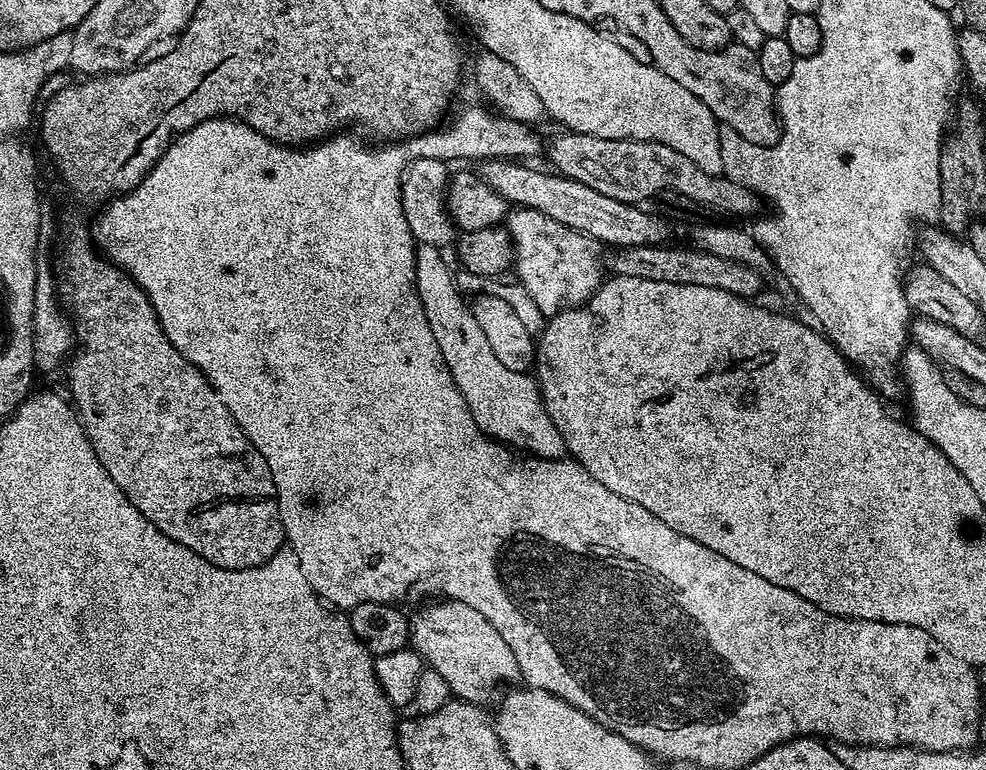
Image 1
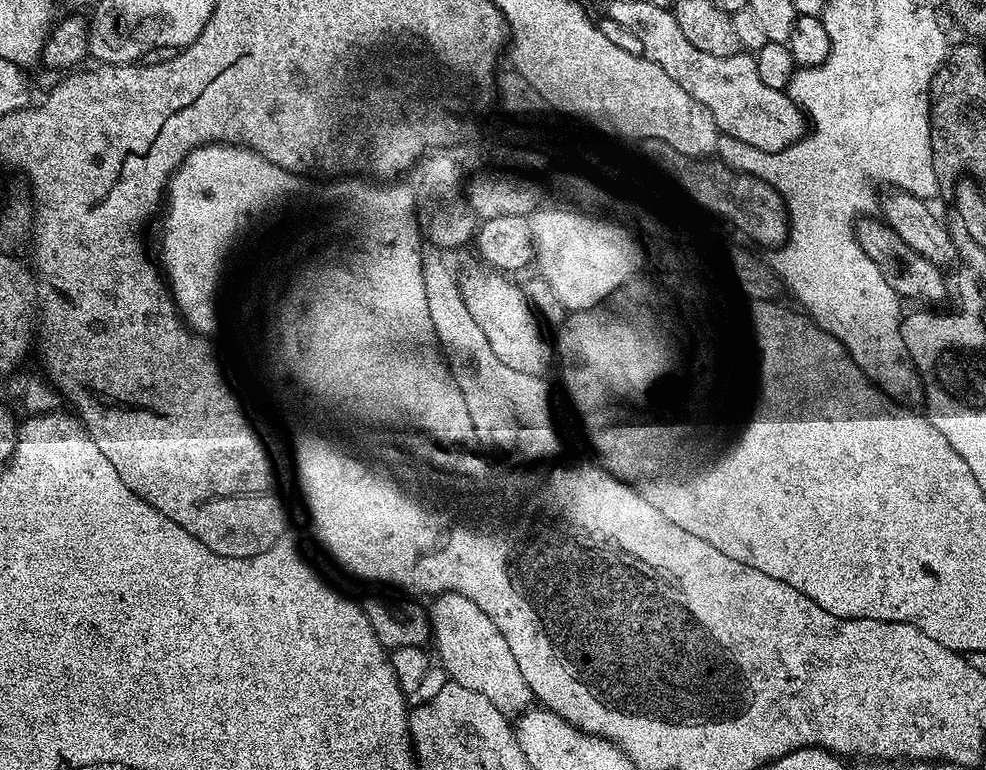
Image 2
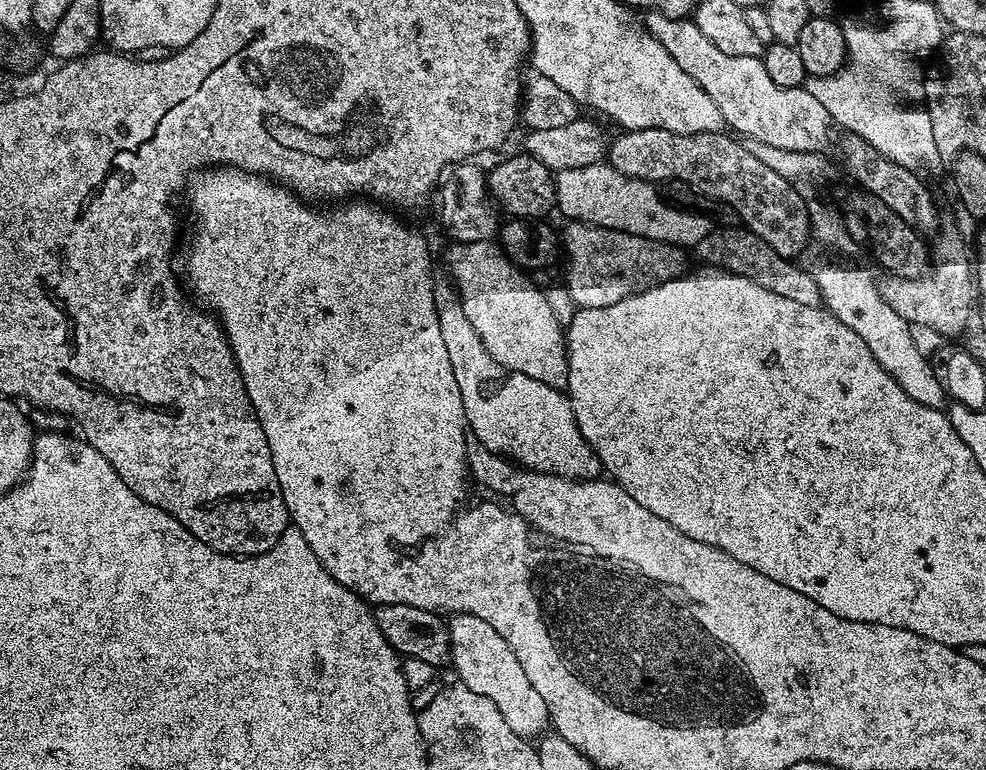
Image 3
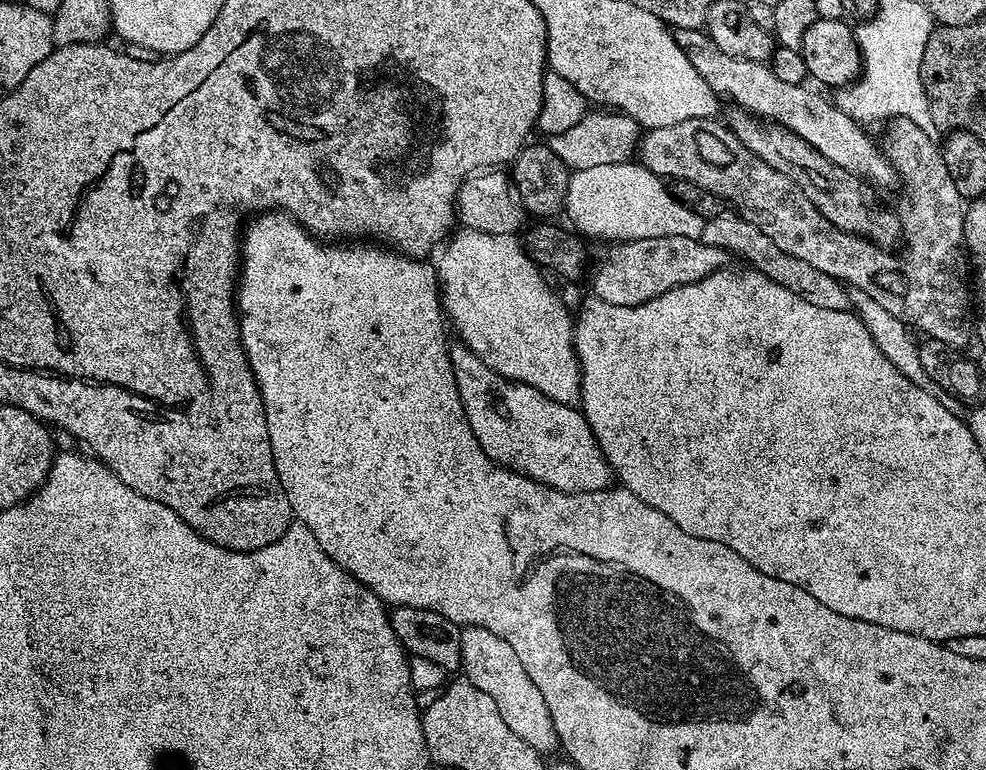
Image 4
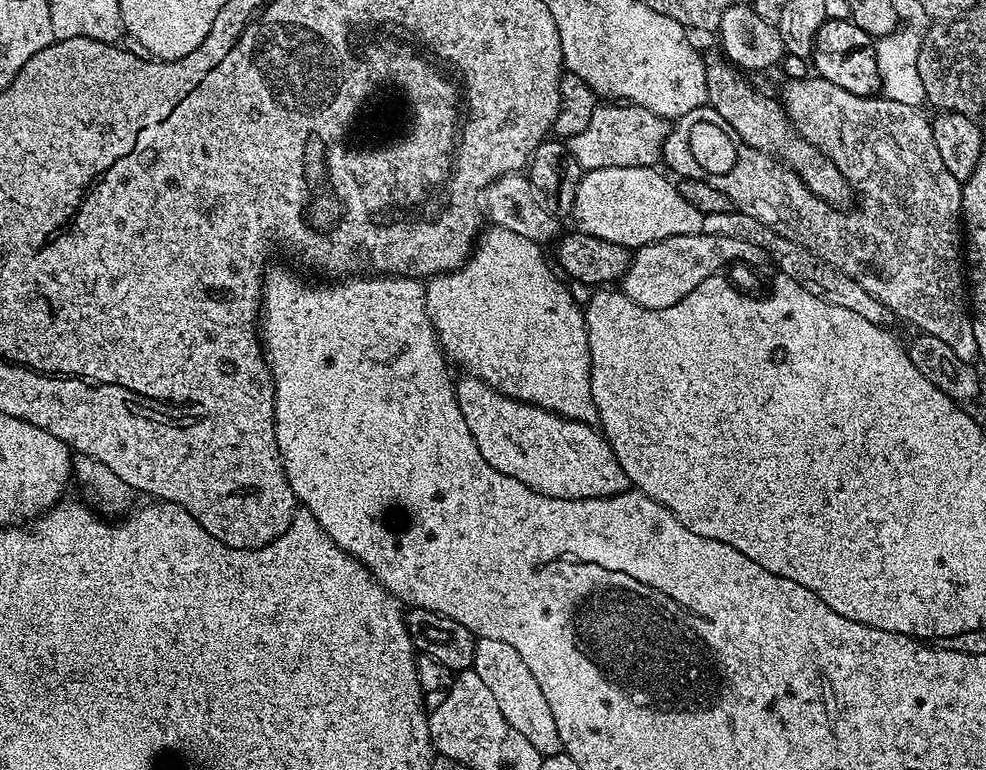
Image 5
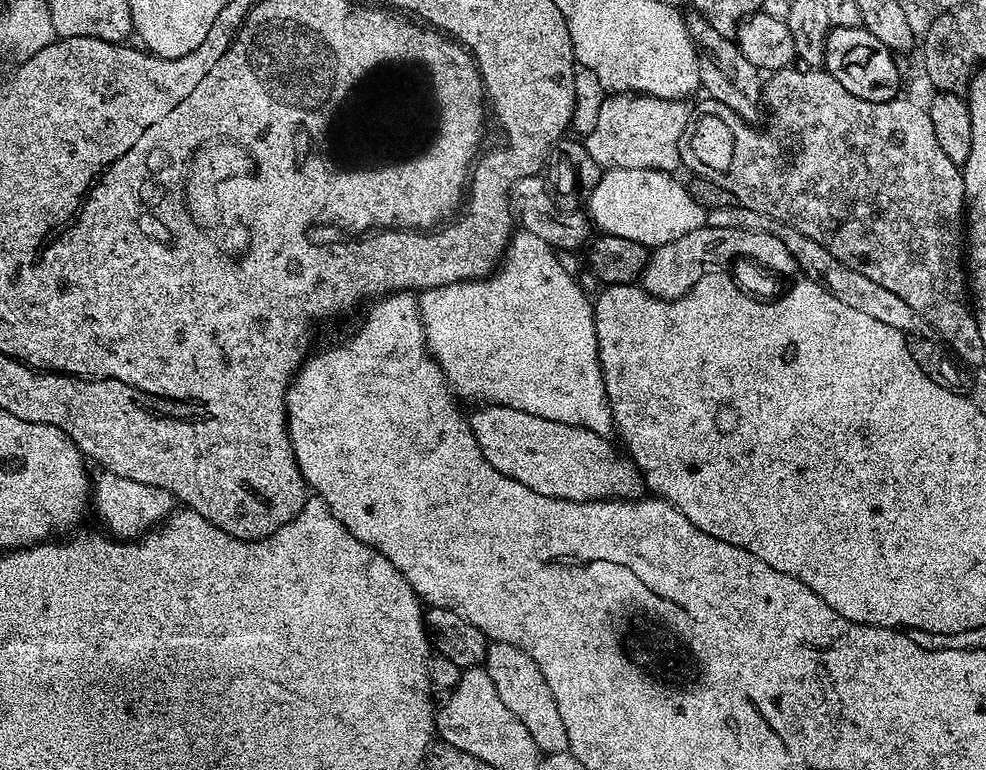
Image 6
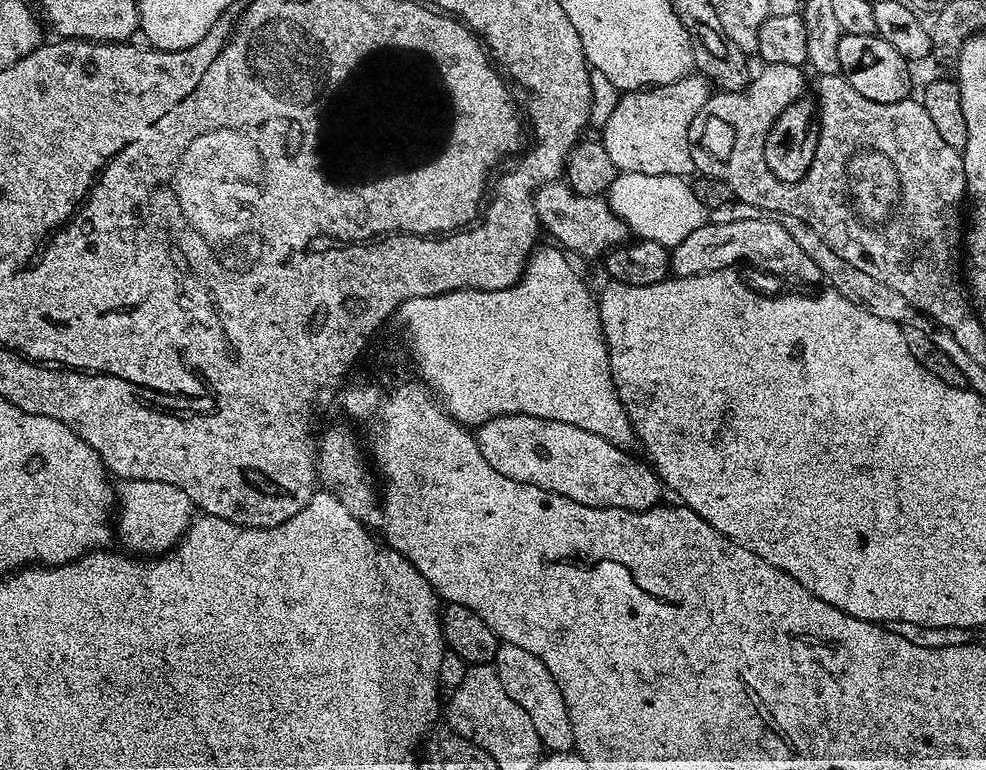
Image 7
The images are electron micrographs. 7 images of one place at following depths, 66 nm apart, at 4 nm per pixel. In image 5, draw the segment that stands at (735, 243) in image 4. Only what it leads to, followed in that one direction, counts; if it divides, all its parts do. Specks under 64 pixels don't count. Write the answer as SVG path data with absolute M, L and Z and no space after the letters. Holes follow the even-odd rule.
M705 211L701 232L718 234L726 238L742 238L742 242L754 242L754 246L762 246L762 250L768 255L768 259L773 265L777 264L780 267L778 270L780 276L788 276L806 290L810 290L810 294L820 296L826 302L834 302L834 306L842 306L845 310L854 310L854 314L862 314L862 318L870 318L870 322L885 326L891 325L890 322L894 320L891 309L880 302L878 298L872 296L870 290L864 290L862 286L858 286L858 282L854 282L854 278L842 274L842 270L830 266L825 260L818 259L810 250L782 238L777 232L770 230L770 226L758 222L758 218L745 212L727 211Z

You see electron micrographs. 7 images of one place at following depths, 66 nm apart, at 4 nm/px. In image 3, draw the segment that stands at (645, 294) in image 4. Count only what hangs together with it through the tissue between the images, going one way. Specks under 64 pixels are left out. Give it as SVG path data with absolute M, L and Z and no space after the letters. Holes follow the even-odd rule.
M572 222L567 227L562 232L562 252L568 255L568 296L577 309L614 306L622 298L676 280L689 271L689 253L678 244L632 236L598 225Z

